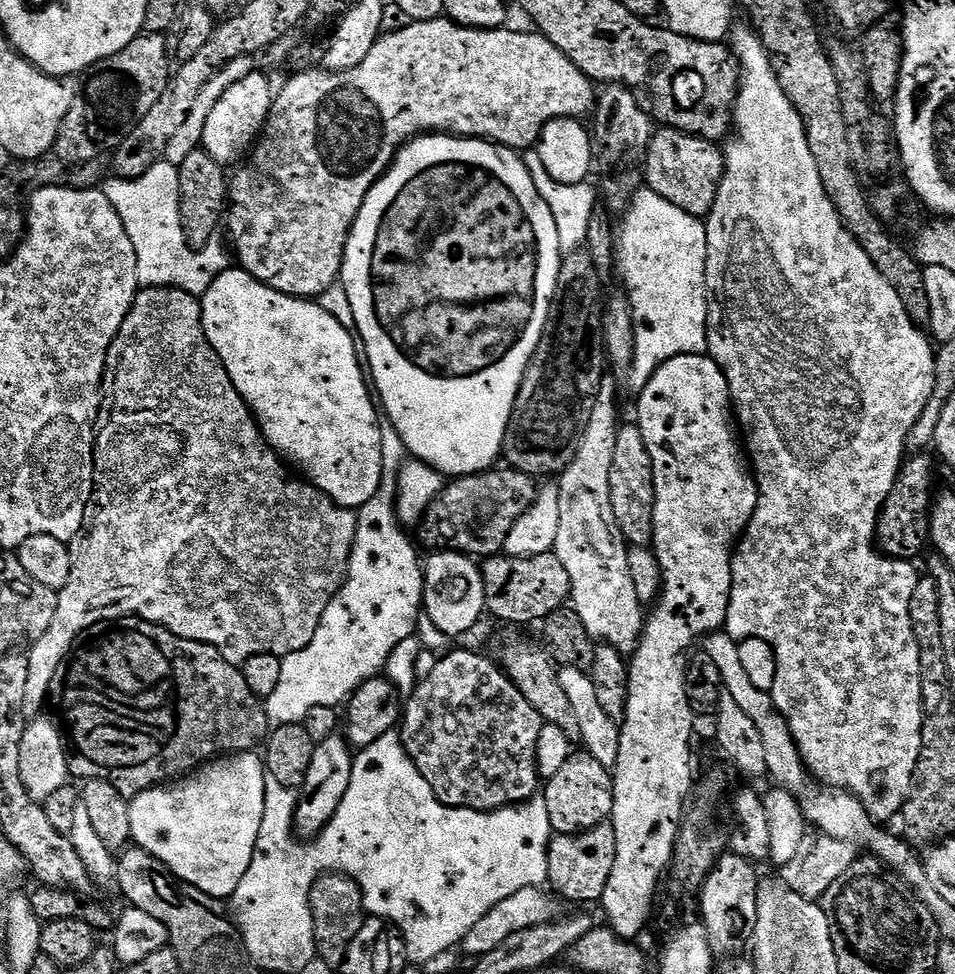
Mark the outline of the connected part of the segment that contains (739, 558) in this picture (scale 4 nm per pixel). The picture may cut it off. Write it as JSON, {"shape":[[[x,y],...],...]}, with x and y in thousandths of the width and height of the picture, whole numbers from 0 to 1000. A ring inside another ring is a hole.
{"shape":[[[768,28],[764,48],[775,63],[775,93],[771,97],[769,108],[769,134],[756,152],[758,182],[750,193],[748,211],[742,216],[737,232],[741,295],[740,364],[750,371],[762,390],[769,427],[781,457],[781,467],[787,477],[796,510],[779,549],[774,551],[766,567],[766,605],[762,637],[757,648],[772,659],[781,655],[798,655],[798,659],[806,659],[815,680],[815,692],[810,692],[807,715],[815,730],[826,742],[843,787],[860,806],[891,813],[905,825],[916,843],[929,844],[937,838],[939,841],[947,824],[951,822],[951,815],[955,812],[955,796],[959,794],[959,783],[968,765],[963,672],[957,643],[953,639],[953,614],[957,614],[957,602],[961,602],[965,591],[959,588],[958,578],[935,575],[919,565],[917,537],[940,491],[942,478],[949,471],[953,441],[957,441],[965,421],[970,421],[978,405],[980,361],[977,350],[957,332],[953,322],[949,322],[949,314],[945,314],[945,306],[940,306],[936,294],[932,294],[932,290],[919,281],[907,257],[898,253],[873,216],[873,207],[869,207],[861,191],[852,158],[848,158],[848,146],[844,146],[840,121],[836,113],[831,113],[827,101],[823,101],[796,37],[786,28]]]}

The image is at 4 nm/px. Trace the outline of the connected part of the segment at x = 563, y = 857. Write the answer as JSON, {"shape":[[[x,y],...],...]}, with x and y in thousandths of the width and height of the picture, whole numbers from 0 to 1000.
{"shape":[[[634,844],[622,848],[606,858],[579,857],[574,867],[574,908],[577,915],[587,925],[591,924],[621,924],[627,926],[635,914],[635,906],[639,906],[639,893],[643,893],[643,877],[645,876],[645,861],[640,845]]]}

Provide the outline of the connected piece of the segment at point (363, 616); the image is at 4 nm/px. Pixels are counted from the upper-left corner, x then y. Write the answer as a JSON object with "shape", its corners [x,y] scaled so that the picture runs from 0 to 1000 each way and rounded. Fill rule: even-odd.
{"shape":[[[404,426],[398,428],[398,440],[400,441],[400,495],[396,499],[396,503],[392,507],[392,511],[387,511],[387,515],[383,515],[375,523],[373,532],[373,551],[371,552],[371,561],[366,569],[366,577],[364,578],[364,590],[360,600],[354,606],[354,610],[346,618],[346,622],[341,622],[341,630],[337,634],[337,639],[333,643],[333,647],[329,651],[329,655],[325,659],[325,663],[320,663],[316,667],[312,667],[308,671],[298,674],[295,677],[295,697],[291,699],[291,704],[287,707],[287,713],[283,713],[276,719],[276,728],[281,734],[281,741],[285,747],[294,747],[301,743],[317,743],[320,733],[325,733],[325,729],[329,729],[329,725],[346,725],[352,727],[359,724],[364,716],[373,709],[379,700],[388,698],[390,695],[399,693],[403,689],[402,685],[406,682],[404,693],[415,706],[419,707],[420,711],[430,711],[431,707],[436,705],[438,697],[435,692],[435,680],[442,666],[442,662],[434,652],[437,648],[437,641],[439,639],[442,625],[444,623],[444,585],[442,582],[442,575],[436,572],[436,563],[427,555],[428,547],[425,545],[422,538],[419,537],[418,531],[415,530],[415,498],[417,490],[423,483],[423,473],[425,471],[425,461],[421,450],[417,446],[417,441],[408,433],[408,429]]]}

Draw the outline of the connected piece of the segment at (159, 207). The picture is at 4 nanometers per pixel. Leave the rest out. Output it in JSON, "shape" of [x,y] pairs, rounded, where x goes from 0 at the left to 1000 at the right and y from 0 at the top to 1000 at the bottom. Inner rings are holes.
{"shape":[[[169,166],[153,175],[149,183],[139,185],[117,183],[114,189],[112,186],[108,190],[107,196],[113,201],[119,216],[124,216],[124,224],[128,224],[132,232],[132,240],[136,240],[136,248],[140,248],[143,293],[147,296],[185,296],[195,298],[200,304],[213,306],[216,298],[220,298],[224,285],[228,285],[228,281],[232,281],[240,275],[241,259],[236,247],[234,245],[230,247],[230,244],[223,244],[217,251],[206,255],[198,251],[188,227],[188,186],[185,181],[185,169]]]}

